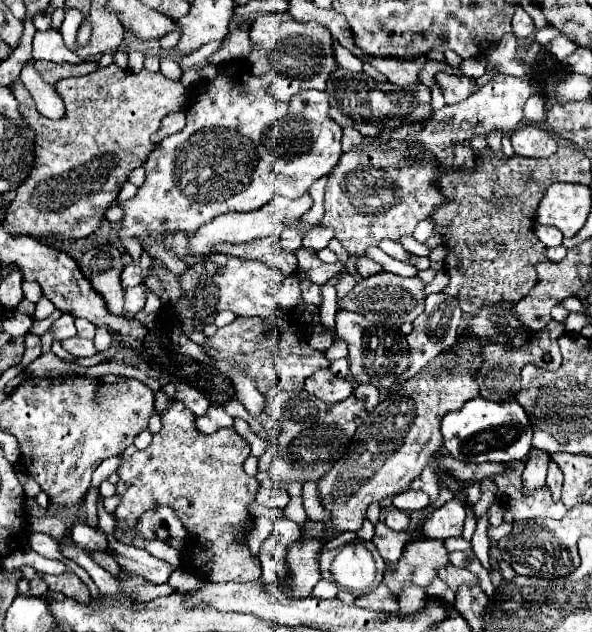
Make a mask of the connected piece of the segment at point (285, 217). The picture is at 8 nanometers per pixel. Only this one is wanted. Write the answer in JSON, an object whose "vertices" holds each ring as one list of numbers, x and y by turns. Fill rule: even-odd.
{"vertices":[[306,192,304,196,290,200,290,198,272,198,272,202,264,204,260,210,252,210,252,212,232,212,232,214,220,214,218,218,214,218,212,222,200,226,196,232,192,232,190,236,190,252,196,254,208,254,212,252,212,246,218,242,230,242,230,244,240,244,240,242,250,242,256,238,264,238,264,236,280,236,282,230,286,228,286,224,296,222,302,218,304,212,308,212,312,208,312,198]]}

